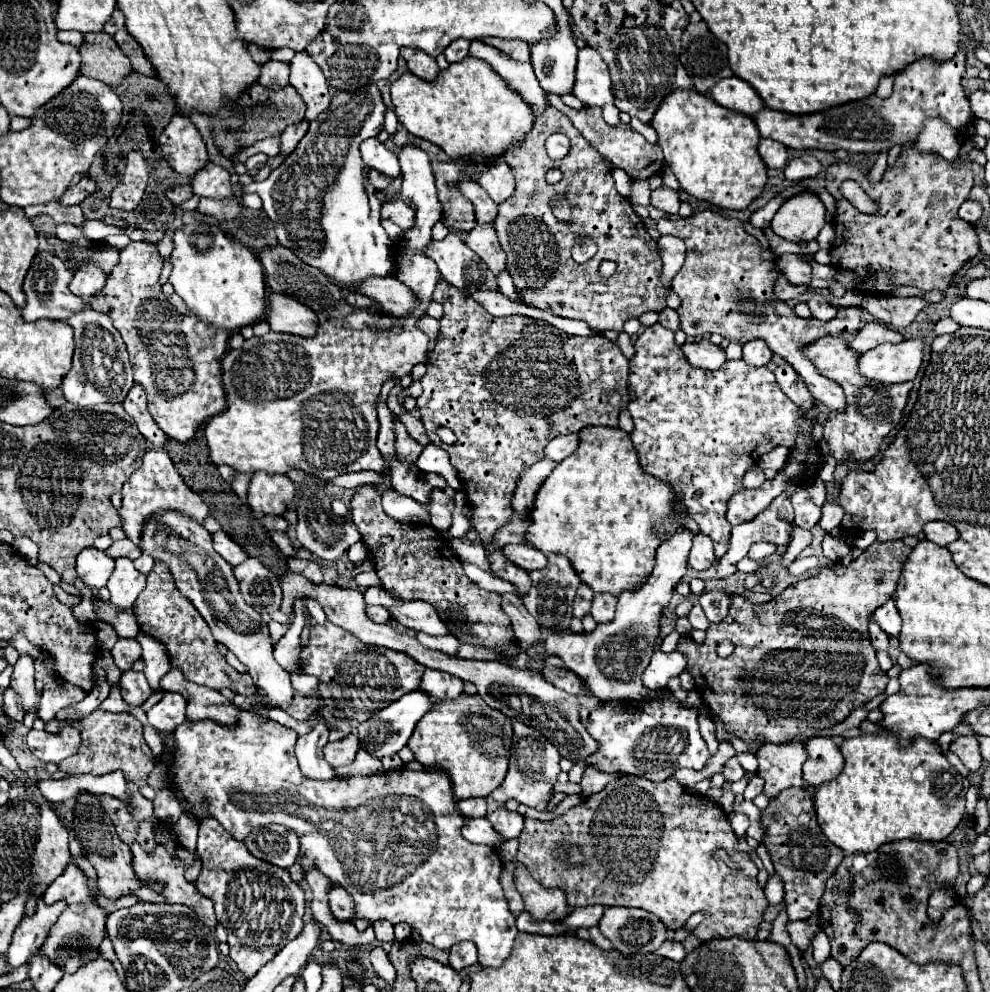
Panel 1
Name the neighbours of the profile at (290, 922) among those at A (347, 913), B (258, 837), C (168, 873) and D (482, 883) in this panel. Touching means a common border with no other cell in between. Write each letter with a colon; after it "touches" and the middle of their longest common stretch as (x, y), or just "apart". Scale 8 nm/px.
A: apart
B: touches (253, 855)
C: touches (210, 900)
D: touches (221, 827)

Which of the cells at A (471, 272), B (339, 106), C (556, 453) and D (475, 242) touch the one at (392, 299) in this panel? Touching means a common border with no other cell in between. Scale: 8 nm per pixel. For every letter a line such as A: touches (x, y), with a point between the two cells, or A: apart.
A: apart
B: touches (367, 277)
C: apart
D: apart

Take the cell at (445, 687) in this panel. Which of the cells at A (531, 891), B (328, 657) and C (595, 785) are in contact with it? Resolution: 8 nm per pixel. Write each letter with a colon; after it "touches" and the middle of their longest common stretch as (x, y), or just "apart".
A: apart
B: touches (420, 678)
C: apart

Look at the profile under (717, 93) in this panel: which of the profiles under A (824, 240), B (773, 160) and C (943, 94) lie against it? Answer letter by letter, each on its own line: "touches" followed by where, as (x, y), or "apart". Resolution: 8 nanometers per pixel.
A: apart
B: apart
C: touches (757, 112)

